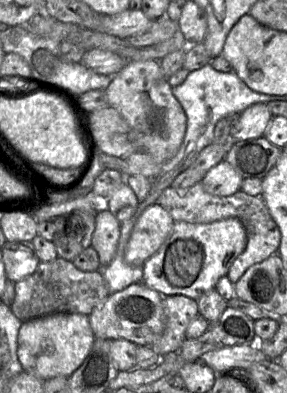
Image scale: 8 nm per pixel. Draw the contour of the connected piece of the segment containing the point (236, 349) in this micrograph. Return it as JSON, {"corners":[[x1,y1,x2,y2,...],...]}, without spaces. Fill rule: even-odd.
{"corners":[[256,344,219,346,204,353,200,360,217,374,232,369,248,369,252,364,267,360,267,356]]}

